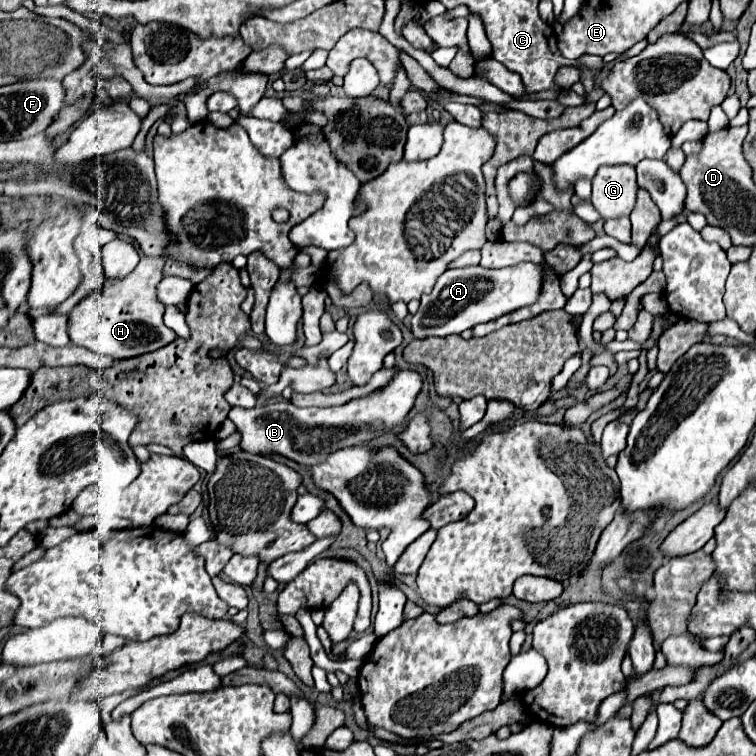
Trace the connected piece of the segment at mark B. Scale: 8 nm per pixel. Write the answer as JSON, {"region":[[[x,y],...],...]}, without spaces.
{"region":[[[400,371],[382,389],[366,397],[352,399],[338,407],[294,407],[290,401],[270,401],[264,407],[231,409],[228,419],[240,433],[240,449],[254,455],[280,455],[300,465],[318,465],[328,453],[344,447],[354,447],[370,441],[372,437],[390,433],[392,427],[402,425],[414,399],[422,387],[416,371]]]}

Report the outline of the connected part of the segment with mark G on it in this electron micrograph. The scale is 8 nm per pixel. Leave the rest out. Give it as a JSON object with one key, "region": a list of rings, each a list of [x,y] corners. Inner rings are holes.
{"region":[[[604,165],[592,179],[592,205],[604,217],[630,215],[636,201],[636,171],[632,165]]]}

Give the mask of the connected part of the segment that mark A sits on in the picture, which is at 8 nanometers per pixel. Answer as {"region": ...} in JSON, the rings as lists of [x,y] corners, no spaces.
{"region":[[[520,263],[508,269],[484,269],[480,265],[466,269],[450,269],[438,277],[430,295],[424,295],[420,309],[410,319],[410,331],[414,339],[424,337],[448,337],[460,335],[480,323],[492,321],[518,307],[532,305],[540,295],[540,281],[544,277],[544,265]]]}

